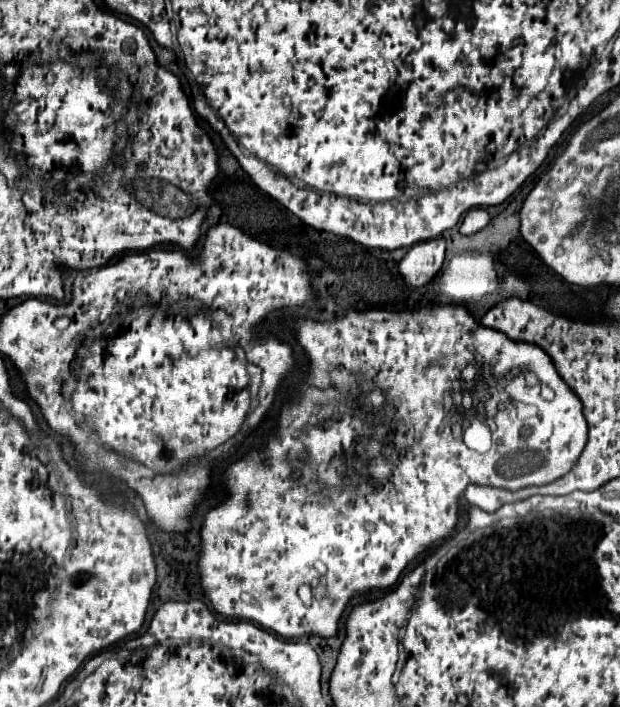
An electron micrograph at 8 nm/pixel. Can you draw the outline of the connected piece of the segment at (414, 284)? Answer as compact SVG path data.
M441 237L417 243L399 263L399 275L407 289L415 291L425 287L441 269L445 259L445 241Z

